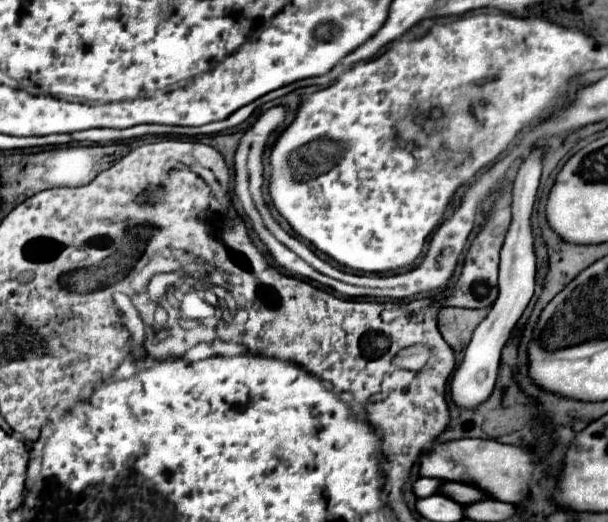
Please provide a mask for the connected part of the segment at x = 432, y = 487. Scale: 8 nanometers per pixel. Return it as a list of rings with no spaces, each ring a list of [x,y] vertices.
[[[420,477],[414,481],[412,491],[416,497],[430,497],[434,493],[438,493],[438,487],[442,485],[440,479],[428,479],[428,477]]]

